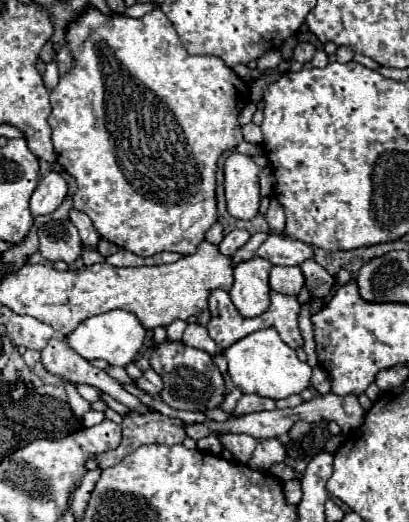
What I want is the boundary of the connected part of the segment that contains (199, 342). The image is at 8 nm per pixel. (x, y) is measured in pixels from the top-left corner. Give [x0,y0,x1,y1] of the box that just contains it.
[182,323,220,357]

